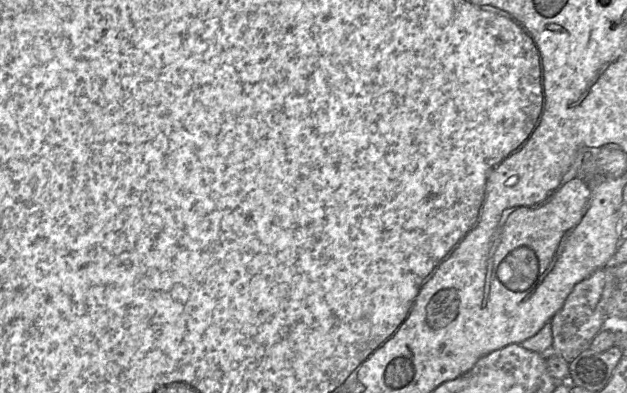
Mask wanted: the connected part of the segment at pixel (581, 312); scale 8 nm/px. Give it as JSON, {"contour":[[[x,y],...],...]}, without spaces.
{"contour":[[[607,267],[596,270],[577,283],[566,298],[562,308],[550,320],[552,326],[552,353],[570,363],[580,353],[589,349],[591,341],[603,329],[606,316],[600,310],[600,300],[607,278]]]}

